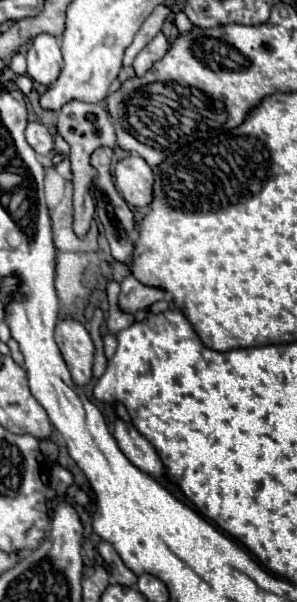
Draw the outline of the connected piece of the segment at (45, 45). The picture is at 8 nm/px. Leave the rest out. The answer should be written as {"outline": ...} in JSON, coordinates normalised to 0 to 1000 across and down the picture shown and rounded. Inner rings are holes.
{"outline":[[[131,56],[91,83],[91,125],[152,143],[178,140],[212,113],[199,66],[165,56]]]}

